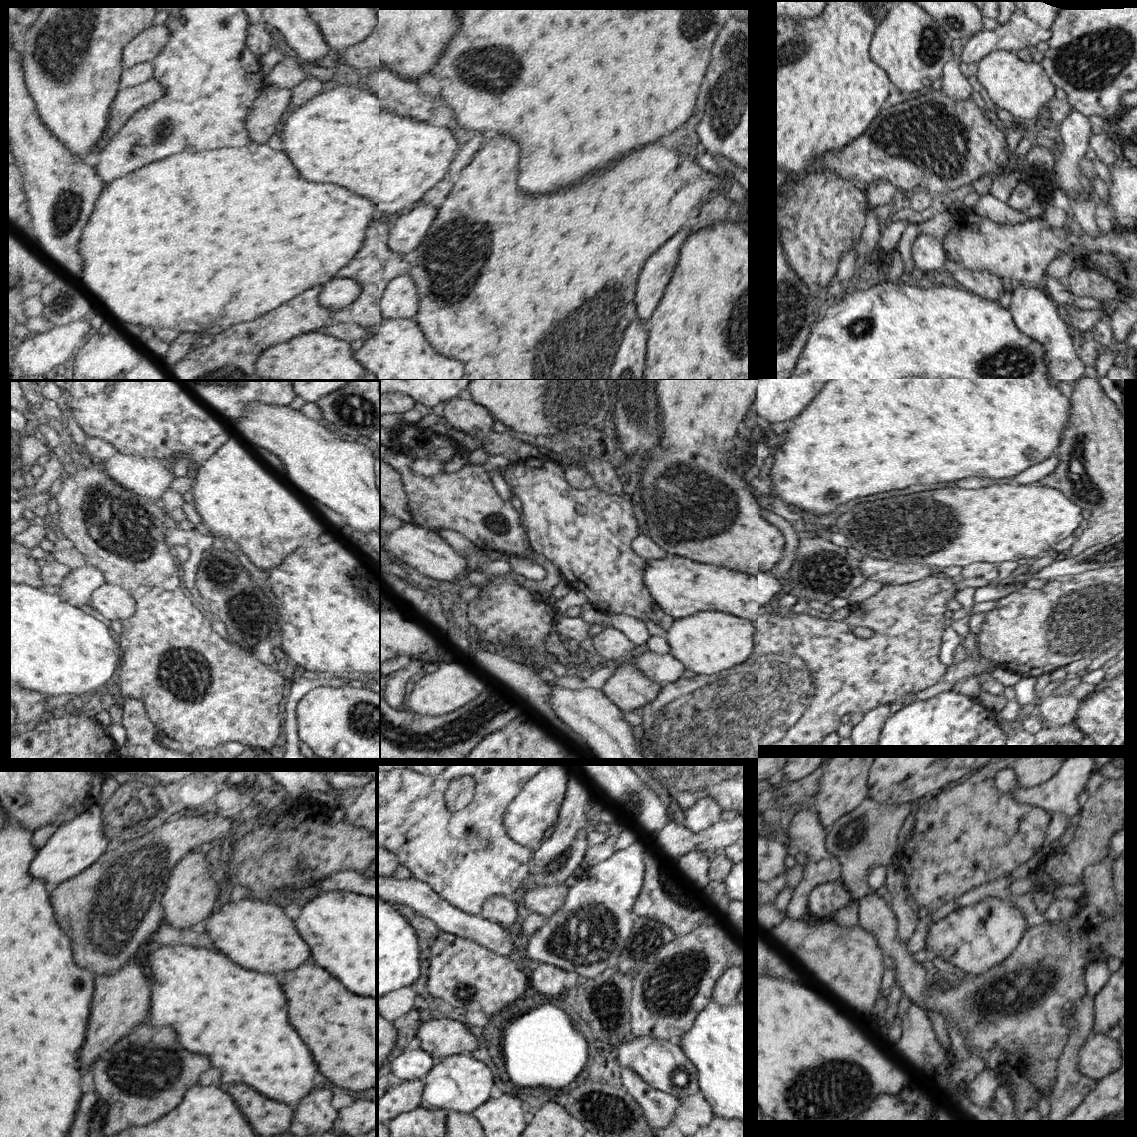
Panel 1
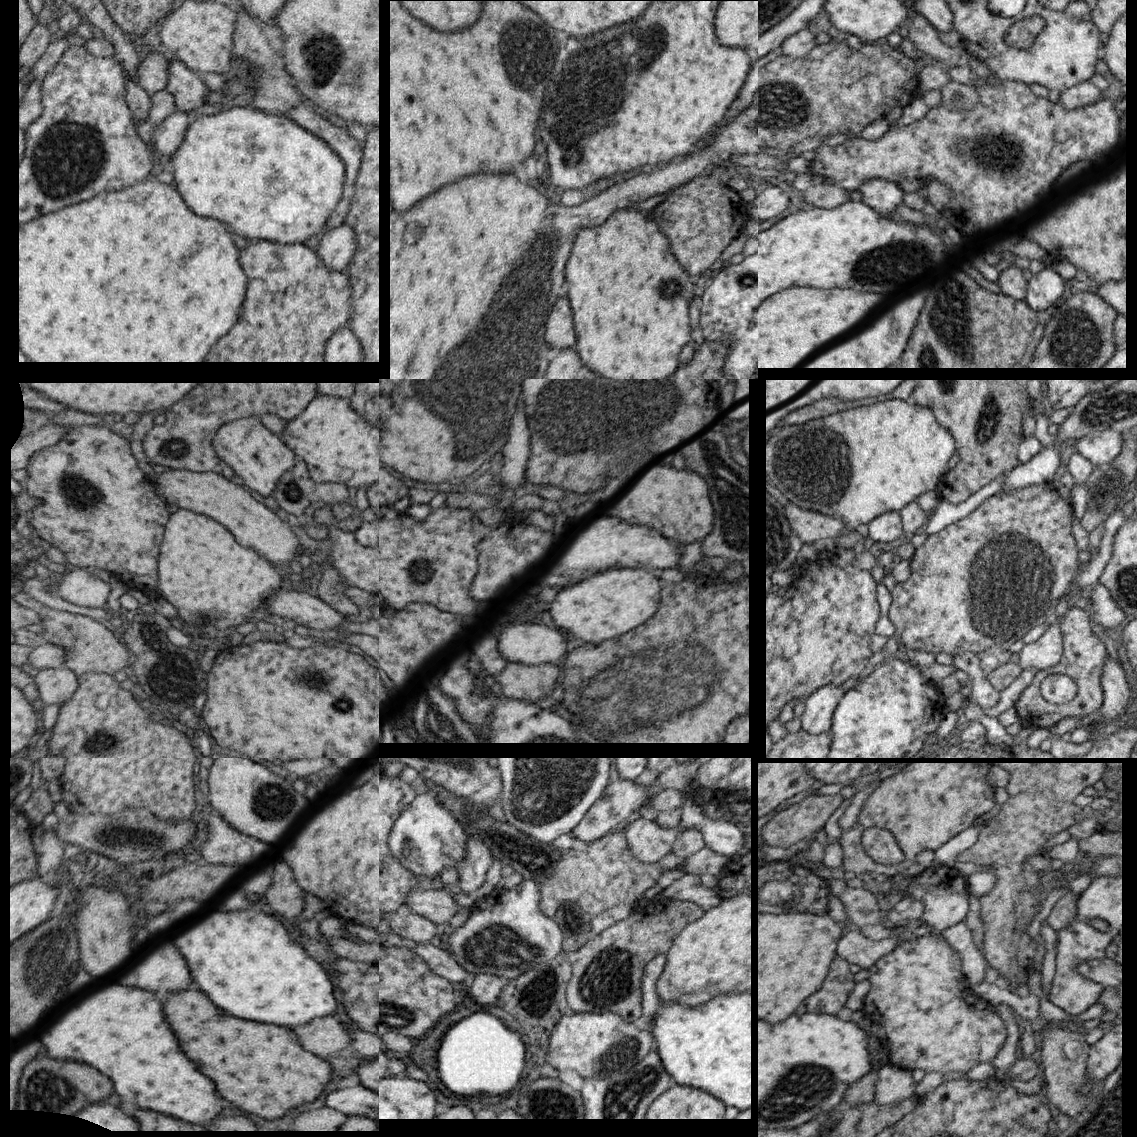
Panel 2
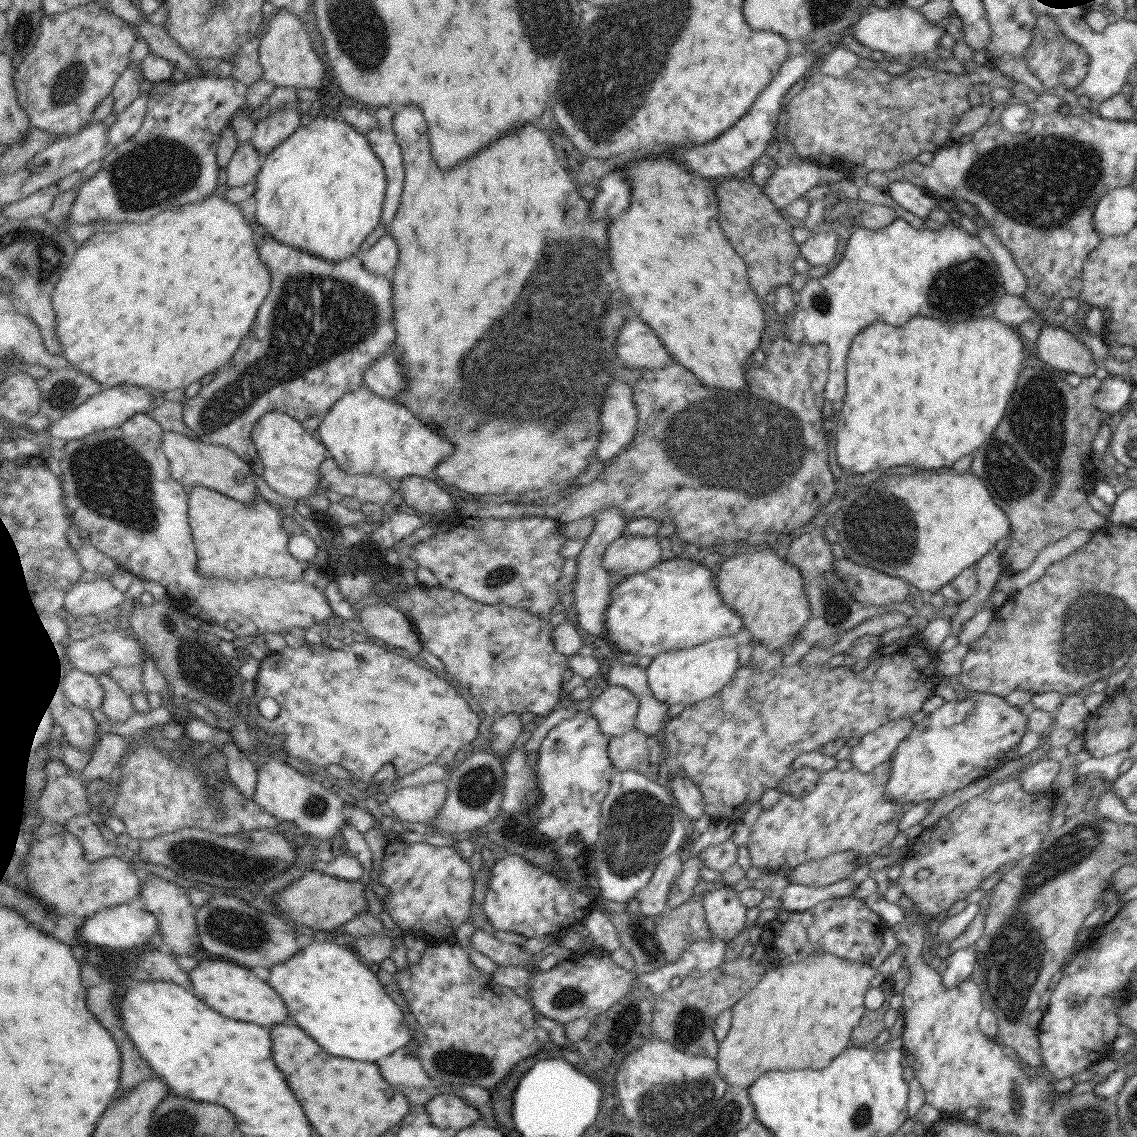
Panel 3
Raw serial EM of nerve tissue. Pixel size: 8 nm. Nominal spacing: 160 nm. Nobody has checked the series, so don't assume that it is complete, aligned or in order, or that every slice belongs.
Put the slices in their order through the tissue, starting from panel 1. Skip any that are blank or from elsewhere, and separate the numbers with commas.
1, 2, 3

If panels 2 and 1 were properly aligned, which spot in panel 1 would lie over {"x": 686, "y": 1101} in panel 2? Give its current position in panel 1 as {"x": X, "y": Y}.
{"x": 730, "y": 1131}

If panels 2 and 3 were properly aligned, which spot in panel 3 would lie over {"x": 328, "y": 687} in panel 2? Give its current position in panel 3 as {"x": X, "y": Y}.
{"x": 374, "y": 687}

